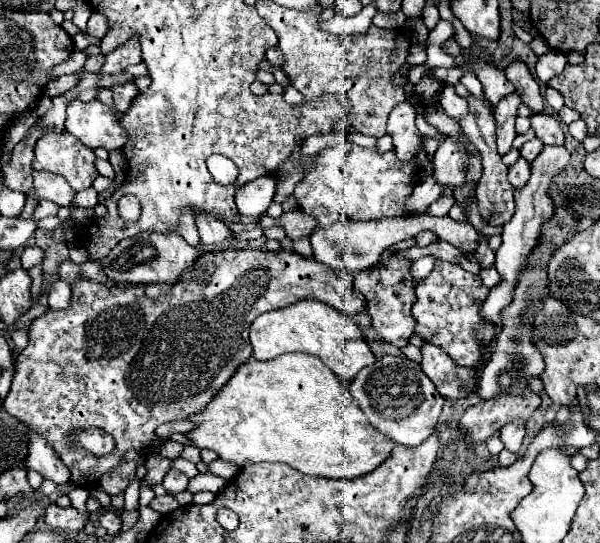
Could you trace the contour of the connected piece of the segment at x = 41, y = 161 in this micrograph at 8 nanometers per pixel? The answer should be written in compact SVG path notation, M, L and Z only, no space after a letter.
M51 132L39 139L33 169L65 177L75 191L91 187L99 175L95 169L95 151L85 147L71 133Z

